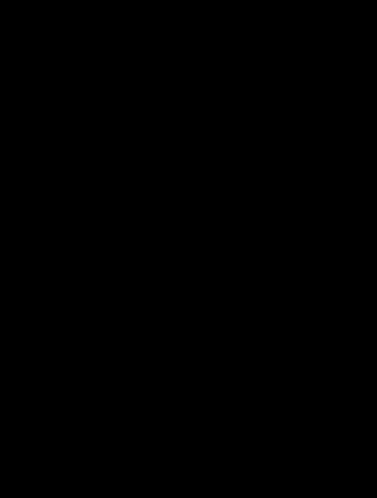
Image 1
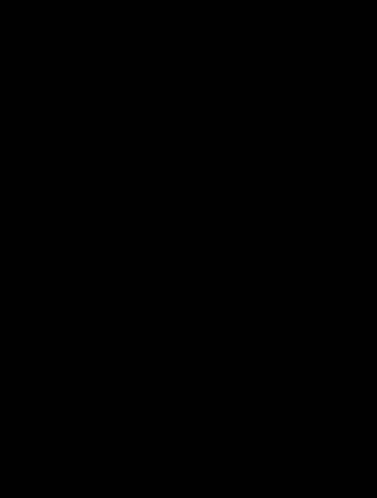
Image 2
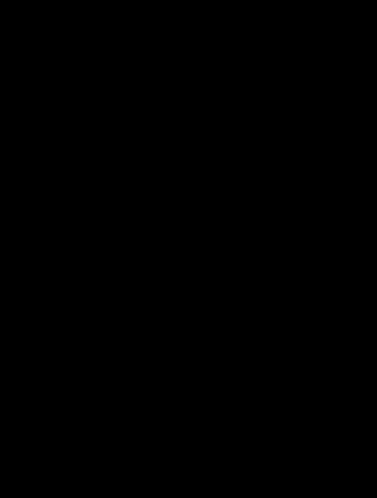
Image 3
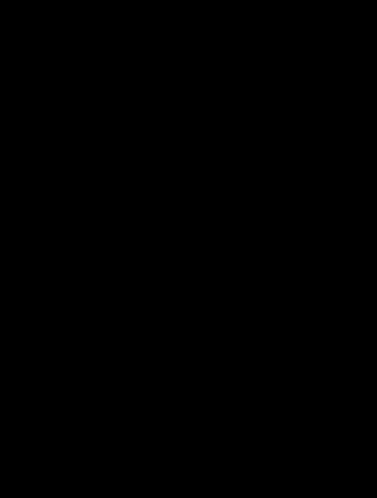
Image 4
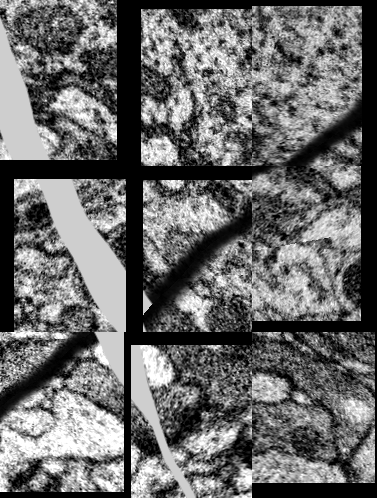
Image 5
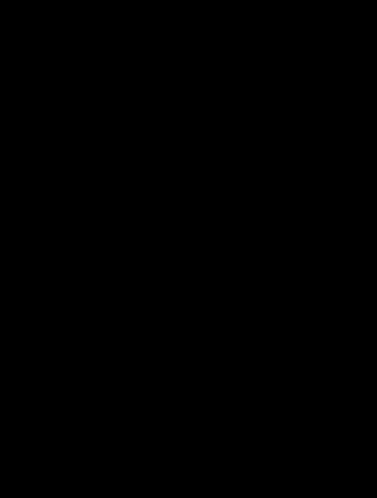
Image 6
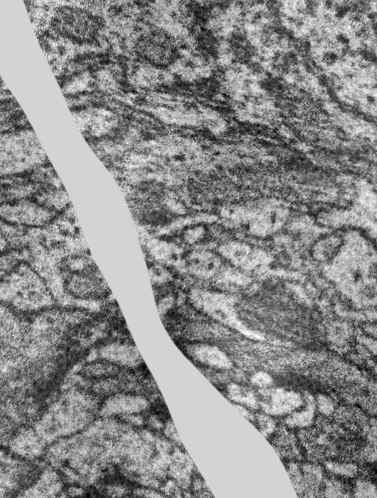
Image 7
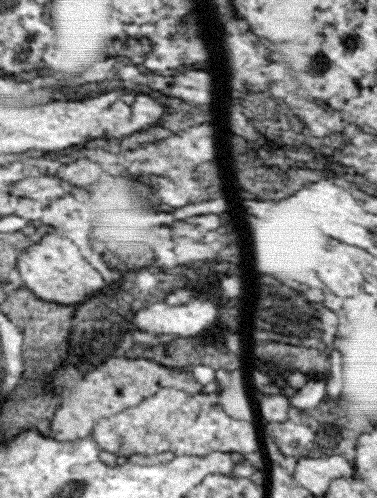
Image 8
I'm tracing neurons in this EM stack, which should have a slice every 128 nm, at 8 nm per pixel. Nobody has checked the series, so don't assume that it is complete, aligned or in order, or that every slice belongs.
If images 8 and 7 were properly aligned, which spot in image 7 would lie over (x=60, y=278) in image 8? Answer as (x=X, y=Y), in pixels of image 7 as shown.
(x=25, y=302)

